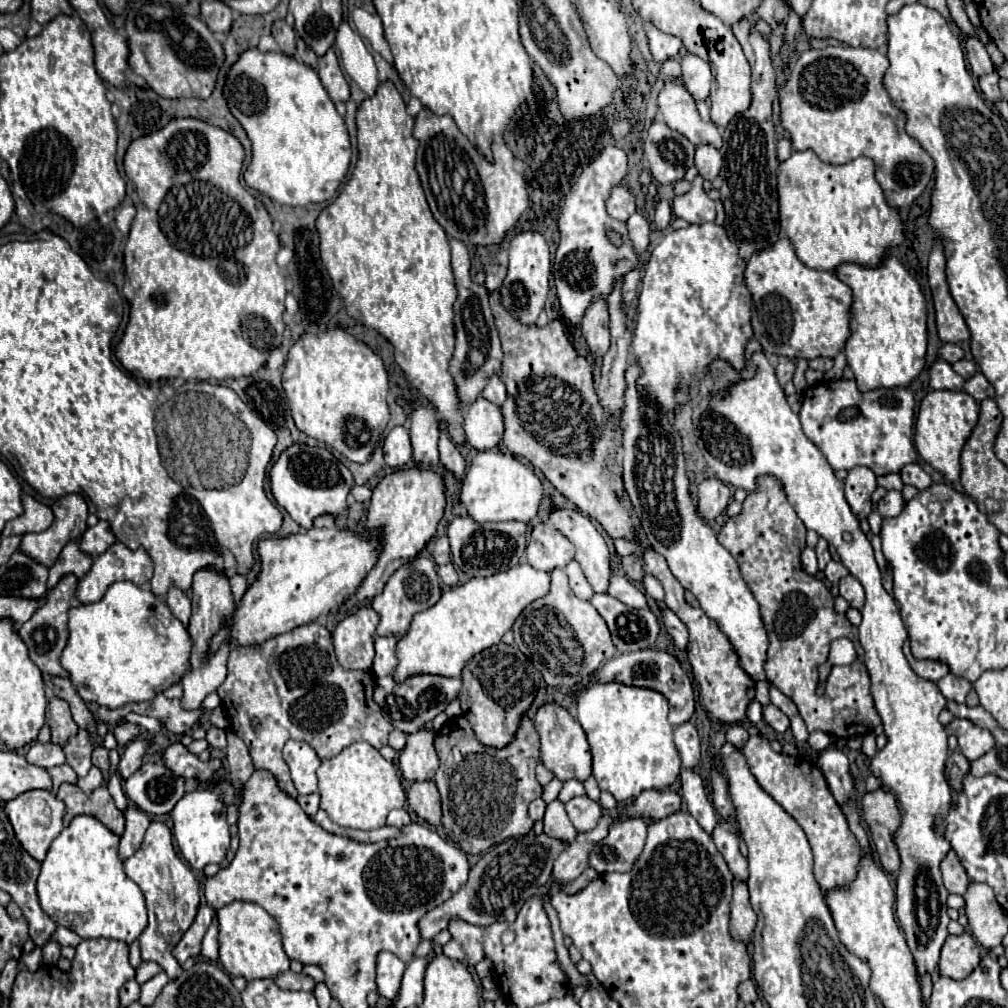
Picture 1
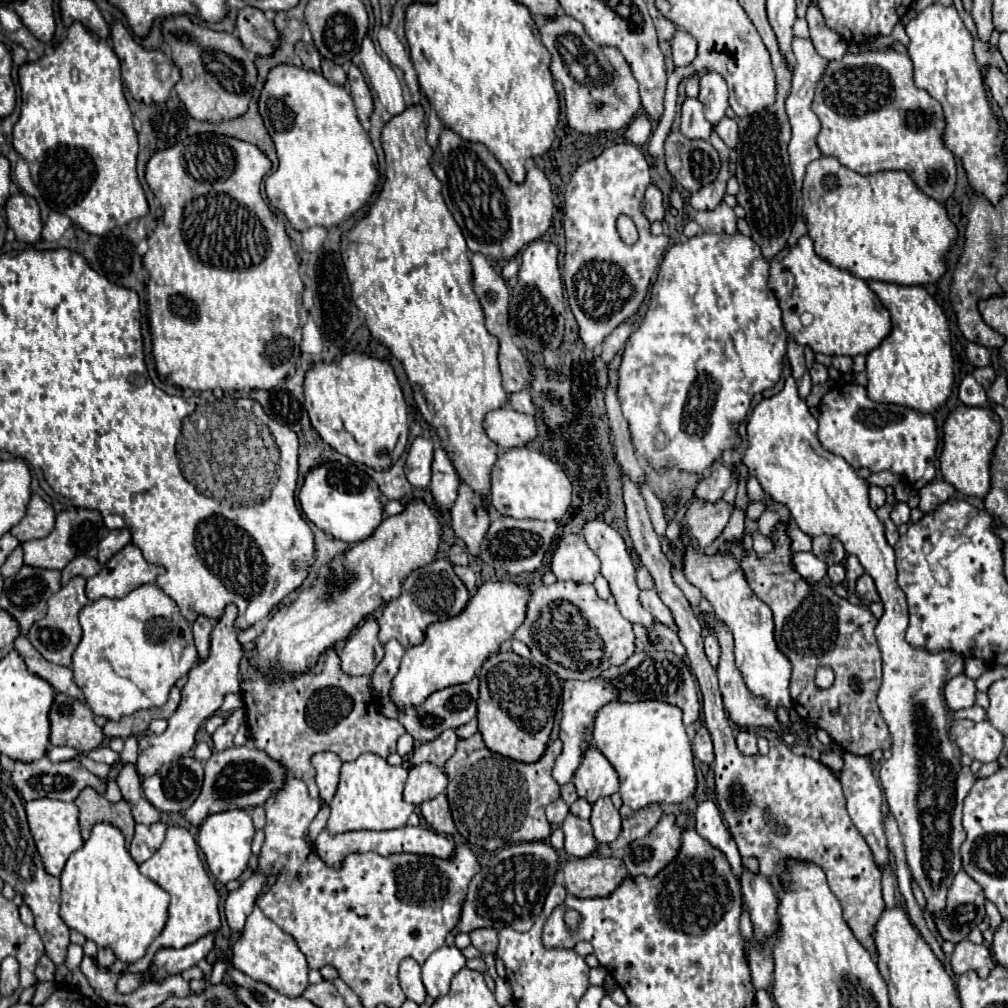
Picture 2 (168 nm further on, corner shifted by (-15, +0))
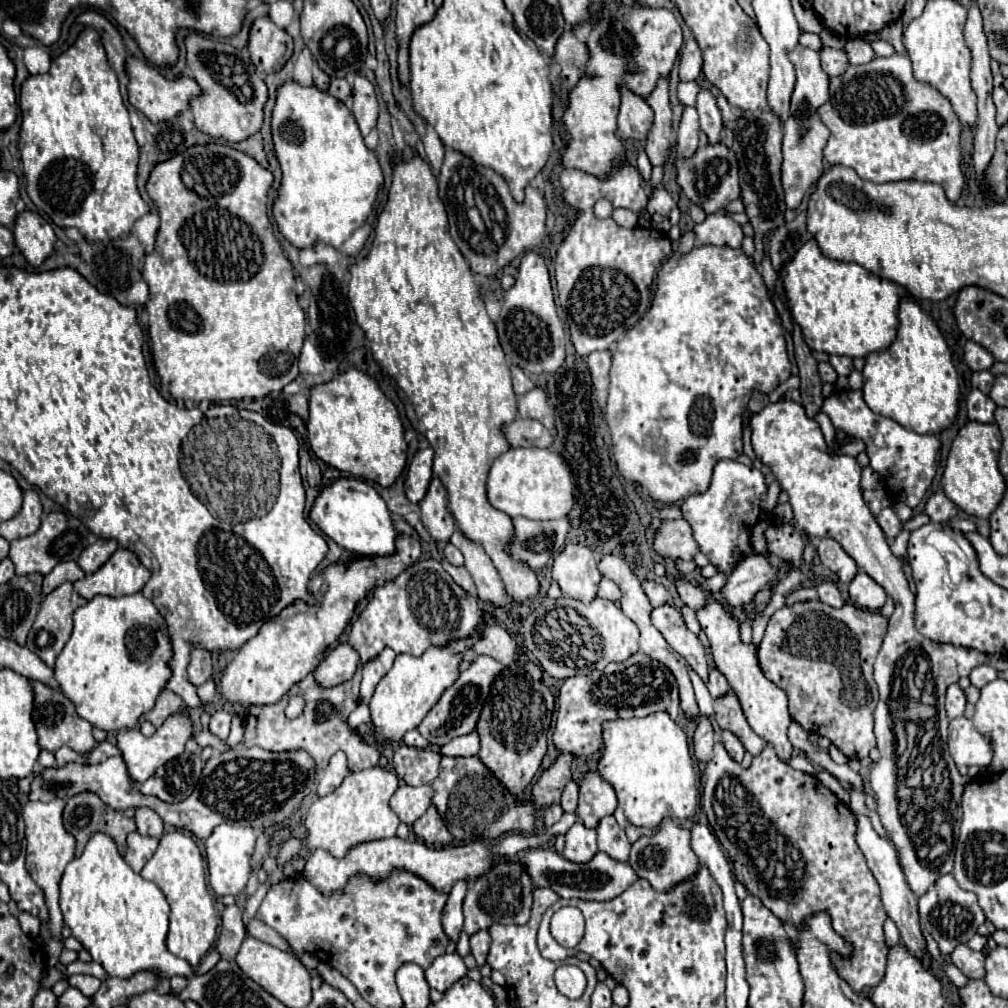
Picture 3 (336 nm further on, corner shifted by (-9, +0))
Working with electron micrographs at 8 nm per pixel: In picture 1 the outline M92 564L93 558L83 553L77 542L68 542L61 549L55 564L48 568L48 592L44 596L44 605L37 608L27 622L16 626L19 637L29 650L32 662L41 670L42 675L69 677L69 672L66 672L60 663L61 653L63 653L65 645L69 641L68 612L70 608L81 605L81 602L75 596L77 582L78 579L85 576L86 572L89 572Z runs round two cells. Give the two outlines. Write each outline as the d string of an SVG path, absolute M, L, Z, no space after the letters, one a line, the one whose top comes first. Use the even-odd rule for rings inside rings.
M68 542L61 549L55 564L48 568L47 588L54 588L60 578L66 575L75 575L78 579L82 578L86 572L89 572L92 564L93 558L83 553L77 542Z
M66 575L60 578L57 585L46 592L44 605L37 608L27 622L16 626L19 637L29 650L32 662L41 670L42 675L69 677L69 672L66 672L65 668L61 666L60 659L61 653L69 641L68 612L70 608L81 605L75 596L77 582L78 578L75 575Z

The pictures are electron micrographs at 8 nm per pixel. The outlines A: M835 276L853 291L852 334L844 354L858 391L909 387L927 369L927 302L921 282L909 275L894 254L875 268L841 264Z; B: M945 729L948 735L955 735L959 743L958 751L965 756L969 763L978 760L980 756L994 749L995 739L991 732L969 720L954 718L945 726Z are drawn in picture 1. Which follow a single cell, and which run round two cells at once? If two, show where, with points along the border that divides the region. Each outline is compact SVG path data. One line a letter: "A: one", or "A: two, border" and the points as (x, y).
A: one
B: one

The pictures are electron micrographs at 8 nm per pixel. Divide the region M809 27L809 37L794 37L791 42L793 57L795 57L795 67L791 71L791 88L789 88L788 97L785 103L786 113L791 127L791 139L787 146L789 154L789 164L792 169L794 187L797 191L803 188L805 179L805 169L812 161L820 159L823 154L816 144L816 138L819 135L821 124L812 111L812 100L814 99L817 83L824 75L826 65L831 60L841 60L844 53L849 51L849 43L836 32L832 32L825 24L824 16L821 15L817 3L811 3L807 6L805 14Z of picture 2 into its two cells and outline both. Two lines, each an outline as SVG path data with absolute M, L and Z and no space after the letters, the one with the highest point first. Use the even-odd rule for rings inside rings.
M811 3L807 6L805 14L809 27L809 38L814 44L814 48L824 59L841 60L844 53L849 51L849 43L836 32L832 32L825 24L824 16L821 15L817 3Z
M794 37L791 42L793 57L795 57L795 67L791 71L791 88L789 88L788 97L785 103L786 113L791 127L791 139L787 146L789 154L789 164L792 169L794 187L797 191L803 188L805 179L805 169L812 161L820 159L823 154L816 144L816 138L819 135L821 124L812 111L812 100L814 99L817 83L824 75L828 60L820 56L814 48L812 40L808 38Z

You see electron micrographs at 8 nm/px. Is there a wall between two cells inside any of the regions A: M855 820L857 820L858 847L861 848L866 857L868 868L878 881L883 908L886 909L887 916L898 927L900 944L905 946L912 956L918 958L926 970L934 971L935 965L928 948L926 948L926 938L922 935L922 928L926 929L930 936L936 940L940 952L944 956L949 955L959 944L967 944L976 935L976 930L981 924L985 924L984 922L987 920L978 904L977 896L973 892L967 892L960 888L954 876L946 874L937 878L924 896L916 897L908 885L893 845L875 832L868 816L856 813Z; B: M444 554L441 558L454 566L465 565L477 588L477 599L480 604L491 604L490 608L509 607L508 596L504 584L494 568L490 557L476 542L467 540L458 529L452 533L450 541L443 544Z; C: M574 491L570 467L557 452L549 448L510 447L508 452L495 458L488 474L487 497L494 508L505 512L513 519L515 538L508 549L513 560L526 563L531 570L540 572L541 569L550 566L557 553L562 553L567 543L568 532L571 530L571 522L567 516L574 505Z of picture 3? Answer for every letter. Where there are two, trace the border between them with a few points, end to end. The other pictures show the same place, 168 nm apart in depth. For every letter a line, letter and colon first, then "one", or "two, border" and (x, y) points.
A: two, border (919, 897), (917, 906), (919, 921), (922, 927)
B: two, border (450, 541), (463, 555), (465, 564)
C: two, border (566, 517), (537, 520), (518, 515), (512, 518)

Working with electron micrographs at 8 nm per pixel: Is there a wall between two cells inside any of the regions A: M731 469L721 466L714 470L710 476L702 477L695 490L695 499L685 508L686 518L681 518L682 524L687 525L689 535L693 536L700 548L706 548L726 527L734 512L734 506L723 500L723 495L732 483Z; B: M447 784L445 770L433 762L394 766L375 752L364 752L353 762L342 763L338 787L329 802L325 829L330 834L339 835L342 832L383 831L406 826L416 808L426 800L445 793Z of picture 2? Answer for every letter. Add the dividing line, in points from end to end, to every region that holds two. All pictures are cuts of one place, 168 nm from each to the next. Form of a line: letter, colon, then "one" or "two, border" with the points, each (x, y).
A: two, border (695, 499), (702, 498), (710, 502), (718, 498), (721, 499)
B: two, border (408, 766), (402, 795), (408, 802), (417, 806)

